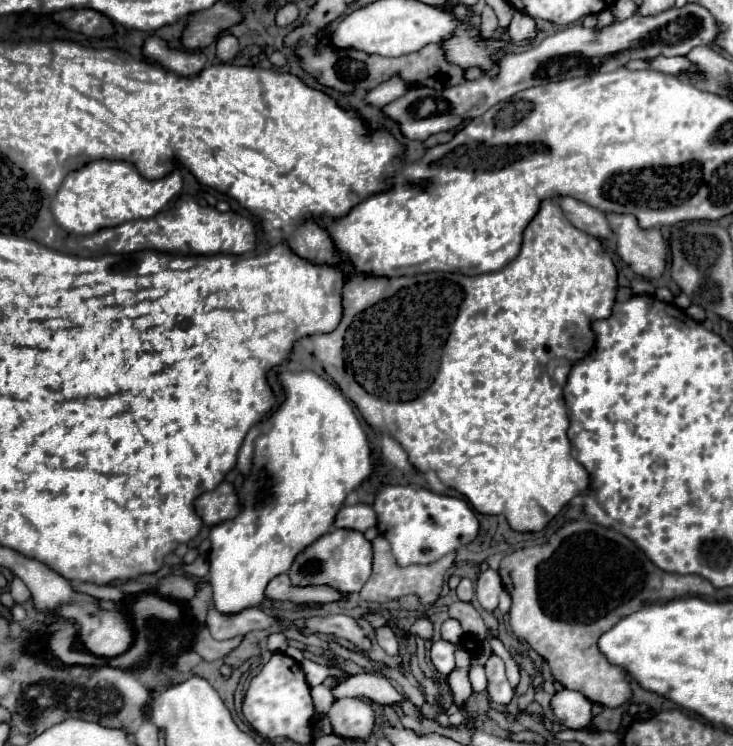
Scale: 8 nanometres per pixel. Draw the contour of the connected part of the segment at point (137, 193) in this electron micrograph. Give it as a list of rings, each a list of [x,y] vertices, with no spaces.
[[[103,158],[93,160],[81,170],[73,170],[65,176],[61,188],[53,198],[51,212],[63,230],[73,234],[93,234],[107,226],[155,216],[175,194],[179,194],[181,188],[183,178],[179,168],[159,180],[147,180],[131,162]]]

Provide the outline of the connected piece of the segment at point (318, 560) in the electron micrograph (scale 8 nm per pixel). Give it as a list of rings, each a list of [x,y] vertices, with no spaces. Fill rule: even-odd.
[[[331,530],[307,546],[289,568],[289,578],[297,586],[331,586],[341,592],[359,592],[371,576],[371,542],[355,530]]]

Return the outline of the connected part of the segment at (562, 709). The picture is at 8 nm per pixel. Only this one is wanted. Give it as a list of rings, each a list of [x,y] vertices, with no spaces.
[[[575,690],[557,692],[551,704],[553,704],[555,718],[559,718],[559,722],[565,728],[571,728],[571,730],[591,728],[591,722],[593,722],[591,702],[581,692],[575,692]]]

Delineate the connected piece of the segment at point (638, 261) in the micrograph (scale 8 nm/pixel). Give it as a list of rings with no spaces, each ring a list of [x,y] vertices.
[[[609,214],[611,228],[617,236],[619,256],[643,278],[661,278],[667,266],[667,244],[657,228],[641,230],[633,216]]]

